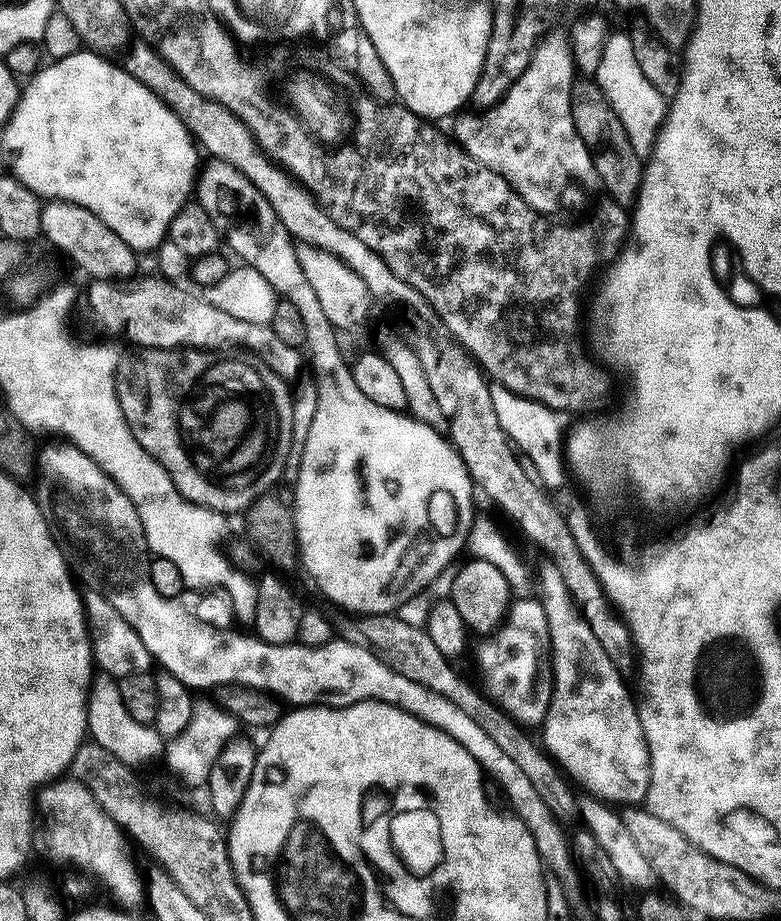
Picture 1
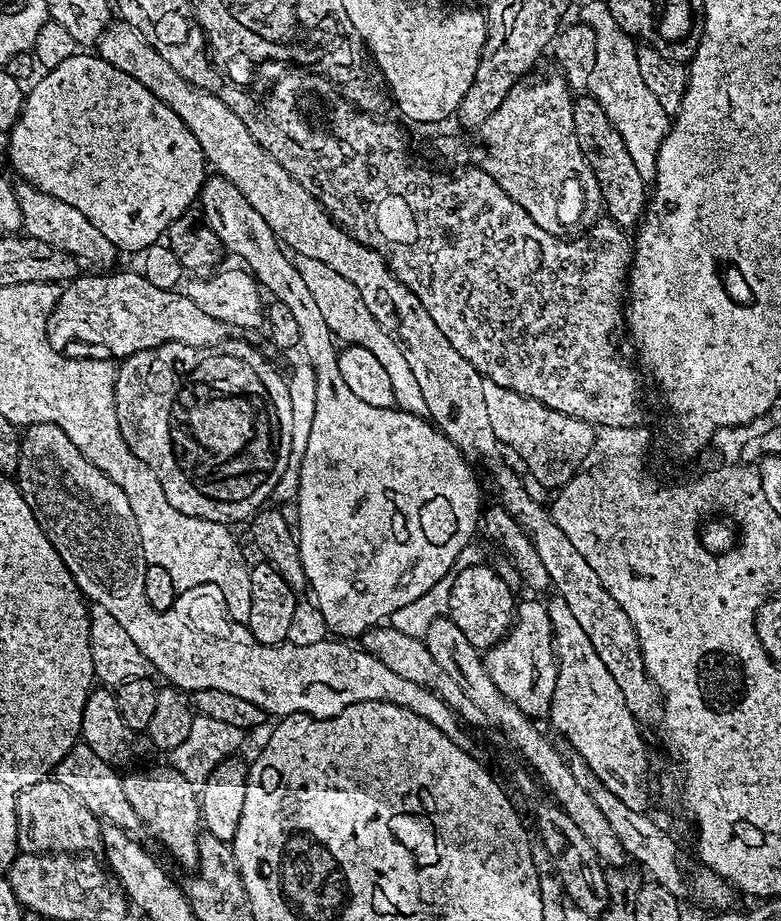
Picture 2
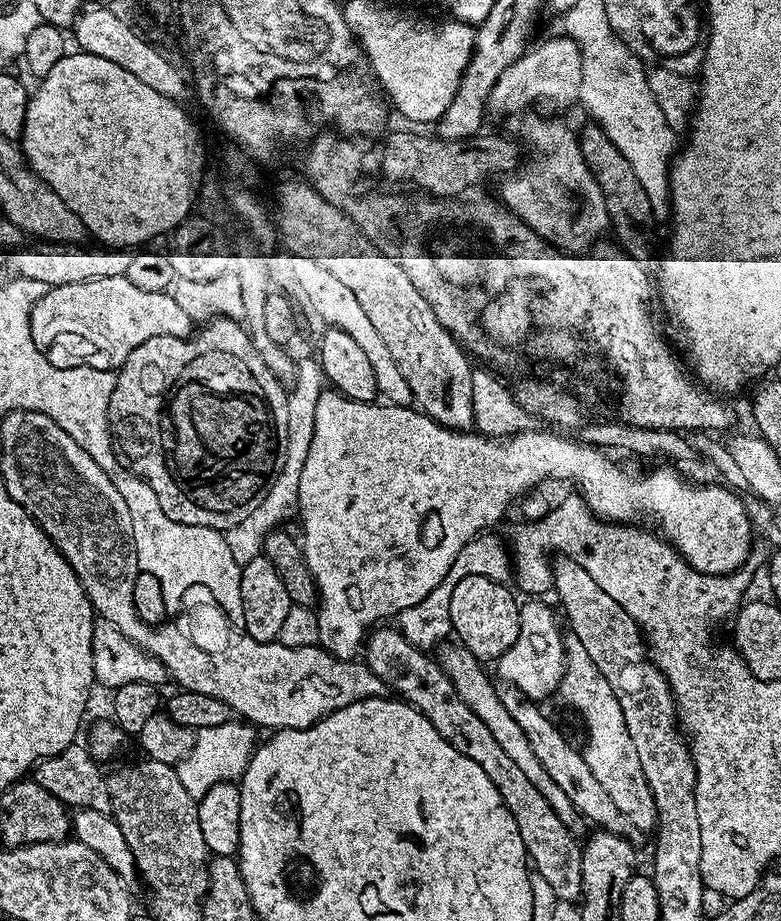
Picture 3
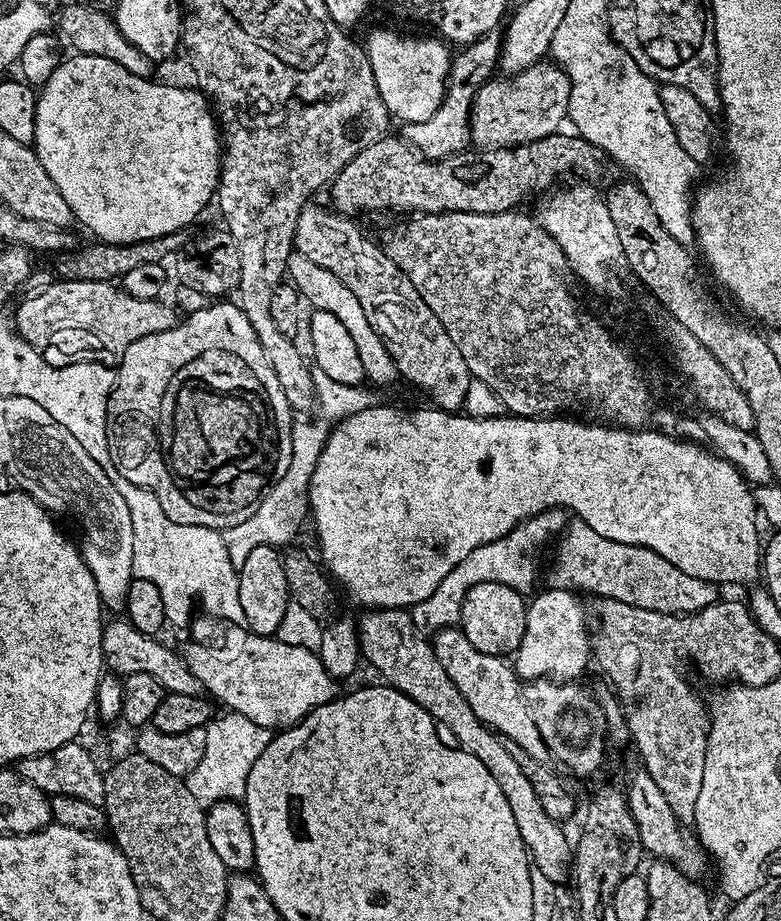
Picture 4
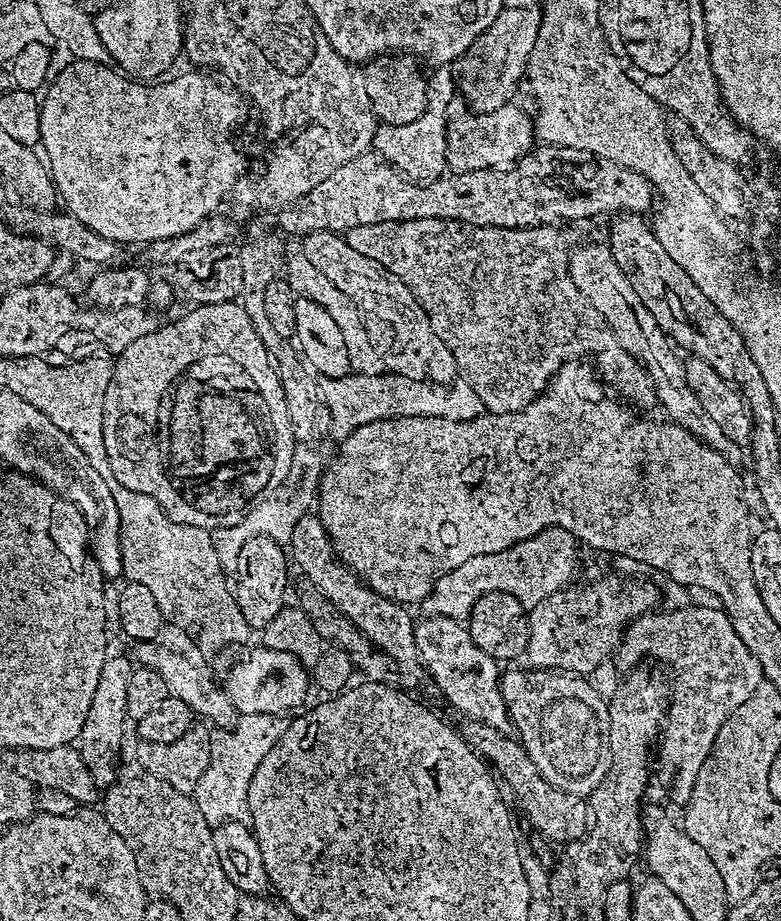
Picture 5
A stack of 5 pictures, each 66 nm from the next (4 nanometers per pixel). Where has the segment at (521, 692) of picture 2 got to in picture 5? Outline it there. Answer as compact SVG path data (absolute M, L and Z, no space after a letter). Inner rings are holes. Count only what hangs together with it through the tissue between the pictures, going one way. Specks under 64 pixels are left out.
M604 576L585 588L569 586L563 592L550 594L546 602L538 602L528 612L529 620L529 646L526 660L536 670L563 670L569 674L589 674L604 659L611 657L620 647L624 638L624 631L628 629L633 620L646 616L657 607L660 592L648 580L623 580L620 576Z

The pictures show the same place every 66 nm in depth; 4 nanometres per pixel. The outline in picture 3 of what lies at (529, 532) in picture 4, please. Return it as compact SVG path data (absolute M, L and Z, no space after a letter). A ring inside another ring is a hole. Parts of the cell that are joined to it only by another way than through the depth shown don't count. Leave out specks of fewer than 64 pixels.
M488 535L476 536L466 546L462 546L458 558L454 558L454 566L450 566L446 578L442 578L442 582L438 582L438 586L434 586L434 590L430 590L430 594L426 594L426 598L422 598L422 602L418 602L418 606L410 606L395 616L395 627L399 628L400 633L406 638L406 642L410 642L415 648L432 650L453 635L450 616L451 595L458 582L461 582L462 578L466 578L467 575L481 575L503 582L513 579L512 557L505 541L503 544L498 537Z

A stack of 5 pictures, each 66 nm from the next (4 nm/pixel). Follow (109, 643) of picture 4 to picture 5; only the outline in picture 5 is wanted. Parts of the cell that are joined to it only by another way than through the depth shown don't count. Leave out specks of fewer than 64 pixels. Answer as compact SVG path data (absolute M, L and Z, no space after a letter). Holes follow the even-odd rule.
M159 639L135 641L131 645L131 659L141 668L154 670L154 674L158 674L162 682L166 682L169 696L186 702L186 706L190 706L190 710L195 712L201 721L207 722L216 730L230 730L236 724L238 713L234 702L230 702L230 698L224 693L223 687L217 681L215 684L190 657L160 643Z

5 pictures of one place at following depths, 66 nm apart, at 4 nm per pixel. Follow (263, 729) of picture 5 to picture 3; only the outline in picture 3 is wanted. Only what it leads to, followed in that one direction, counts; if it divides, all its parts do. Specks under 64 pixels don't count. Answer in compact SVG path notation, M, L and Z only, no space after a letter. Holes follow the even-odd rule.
M235 719L226 722L225 725L199 729L195 733L194 746L185 754L184 759L175 765L178 782L186 786L186 794L190 794L190 798L199 802L206 794L206 790L210 790L210 786L239 781L258 744L258 739L256 740L252 732L255 732L253 725L237 722Z

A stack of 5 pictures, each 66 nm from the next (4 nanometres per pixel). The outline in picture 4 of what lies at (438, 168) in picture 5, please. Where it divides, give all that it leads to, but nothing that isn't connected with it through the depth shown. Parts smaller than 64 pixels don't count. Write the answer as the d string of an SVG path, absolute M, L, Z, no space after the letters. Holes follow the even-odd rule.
M489 34L481 36L473 44L457 51L452 61L452 68L448 71L444 97L438 110L434 110L434 114L426 118L426 122L403 125L403 139L407 140L421 156L425 156L428 160L441 160L447 156L454 156L457 152L463 152L469 147L468 120L472 116L472 103L476 98L477 90L487 80L493 79L497 71L501 43L499 35Z

